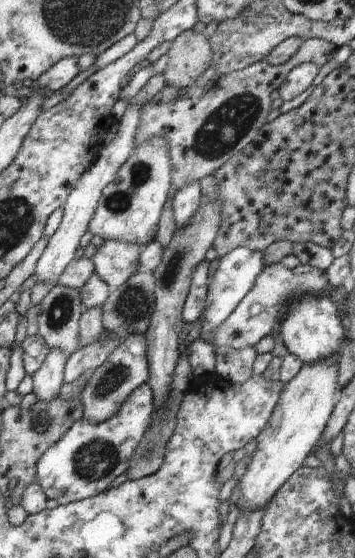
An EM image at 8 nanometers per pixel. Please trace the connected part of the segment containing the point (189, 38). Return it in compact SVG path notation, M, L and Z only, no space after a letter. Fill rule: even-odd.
M187 30L179 34L167 52L169 60L165 64L165 86L183 90L195 86L197 78L211 66L213 48L203 34Z

